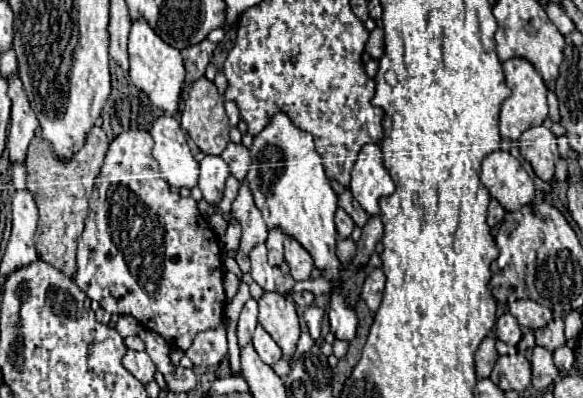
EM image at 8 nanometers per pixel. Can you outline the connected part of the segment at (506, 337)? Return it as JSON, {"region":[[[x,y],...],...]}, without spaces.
{"region":[[[504,312],[498,320],[496,320],[496,328],[494,328],[494,334],[498,340],[506,342],[506,344],[518,344],[520,338],[522,338],[522,332],[520,332],[520,326],[516,322],[516,318],[510,314],[510,312]]]}

